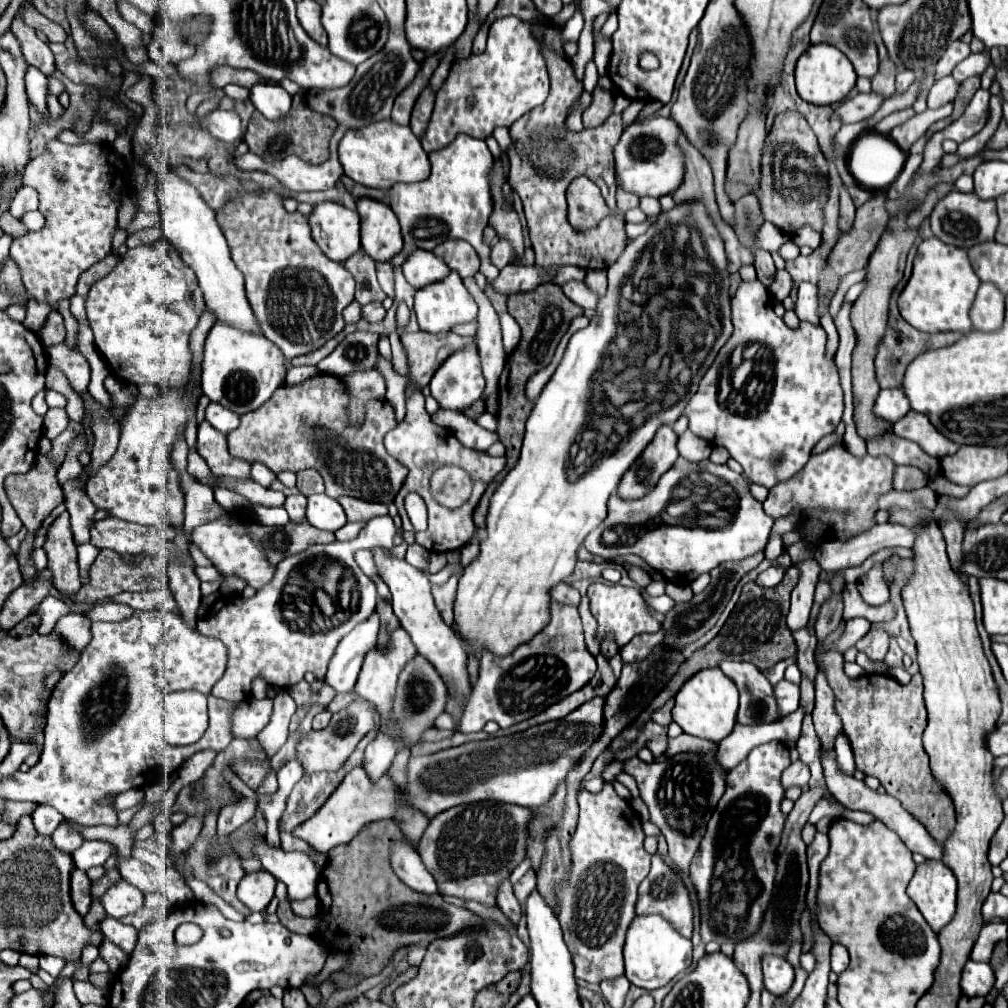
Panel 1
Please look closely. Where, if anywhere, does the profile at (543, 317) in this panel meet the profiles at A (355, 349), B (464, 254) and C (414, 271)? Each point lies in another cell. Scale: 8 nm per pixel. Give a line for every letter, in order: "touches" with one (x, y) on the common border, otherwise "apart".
A: apart
B: apart
C: apart

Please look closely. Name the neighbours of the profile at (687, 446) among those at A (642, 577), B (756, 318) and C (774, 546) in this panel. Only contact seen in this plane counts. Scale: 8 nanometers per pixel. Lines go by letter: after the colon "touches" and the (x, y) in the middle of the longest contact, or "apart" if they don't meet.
A: apart
B: touches (700, 437)
C: apart

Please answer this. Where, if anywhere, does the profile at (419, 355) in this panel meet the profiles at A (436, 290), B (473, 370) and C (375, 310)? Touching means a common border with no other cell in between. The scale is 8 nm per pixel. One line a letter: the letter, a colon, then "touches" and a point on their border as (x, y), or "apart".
A: touches (434, 332)
B: touches (446, 358)
C: apart

